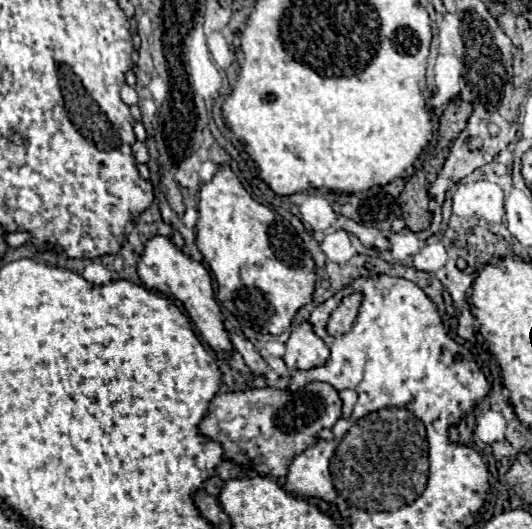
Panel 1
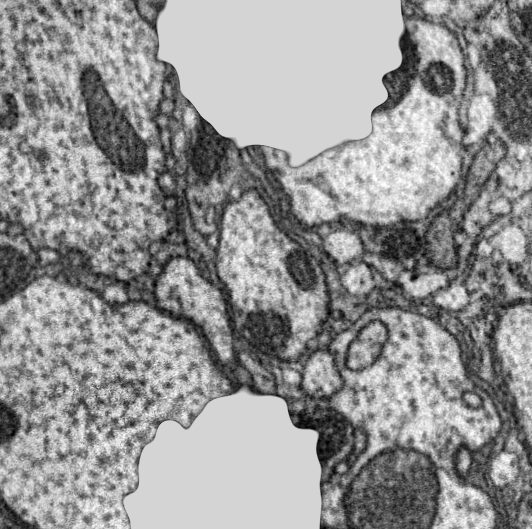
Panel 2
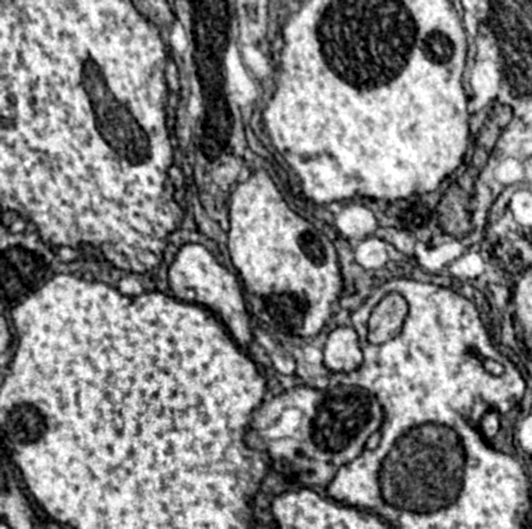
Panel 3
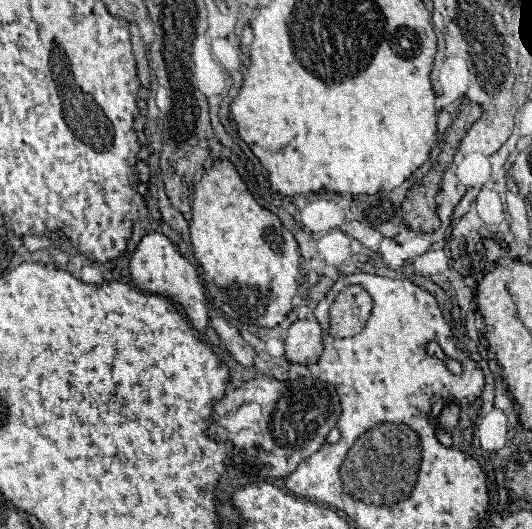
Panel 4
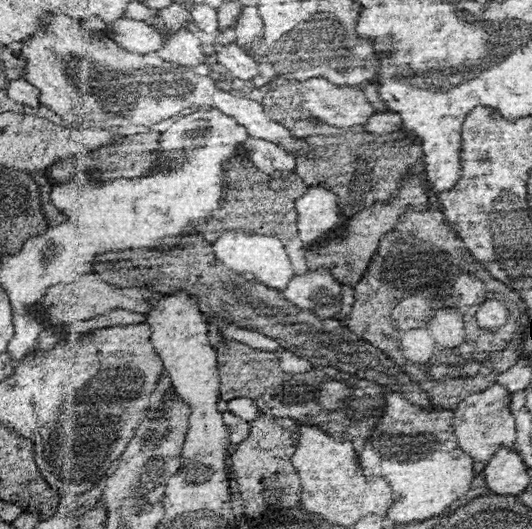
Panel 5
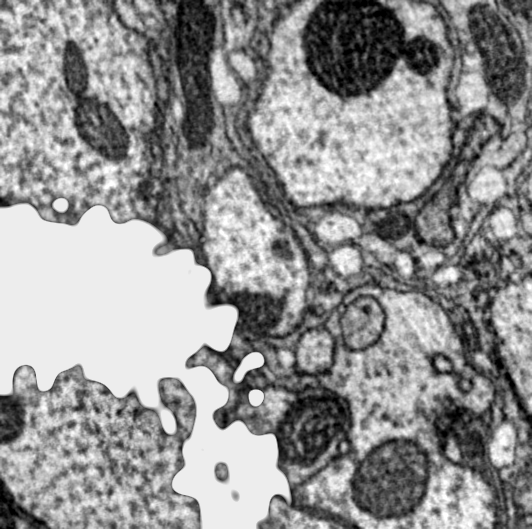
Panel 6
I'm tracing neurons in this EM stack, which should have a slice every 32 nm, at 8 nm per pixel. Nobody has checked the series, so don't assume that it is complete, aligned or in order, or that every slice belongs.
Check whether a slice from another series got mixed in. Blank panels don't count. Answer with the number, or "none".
5

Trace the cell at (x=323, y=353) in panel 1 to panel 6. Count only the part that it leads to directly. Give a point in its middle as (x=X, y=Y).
(x=314, y=354)

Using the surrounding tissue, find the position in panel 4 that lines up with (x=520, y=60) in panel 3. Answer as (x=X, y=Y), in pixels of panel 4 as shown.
(x=487, y=59)

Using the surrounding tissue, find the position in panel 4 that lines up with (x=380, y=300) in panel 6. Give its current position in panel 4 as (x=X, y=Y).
(x=369, y=286)

